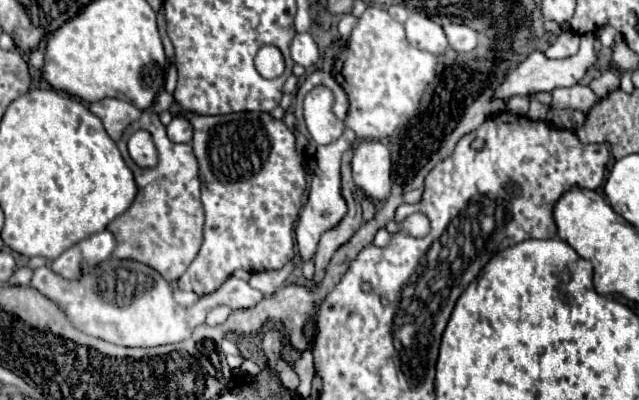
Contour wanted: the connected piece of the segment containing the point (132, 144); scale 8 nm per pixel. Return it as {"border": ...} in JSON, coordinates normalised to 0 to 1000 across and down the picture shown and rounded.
{"border":[[[219,323],[213,328],[203,348],[200,348],[200,378],[203,393],[210,398],[210,408],[216,418],[244,418],[247,398],[244,398],[244,368],[238,358],[238,338],[232,338],[232,328]]]}

